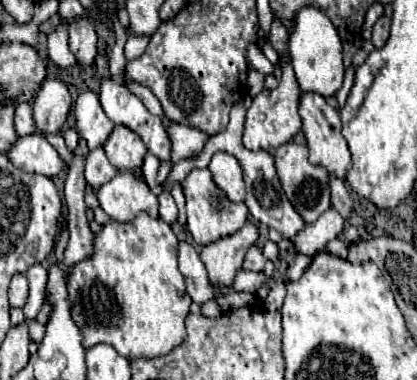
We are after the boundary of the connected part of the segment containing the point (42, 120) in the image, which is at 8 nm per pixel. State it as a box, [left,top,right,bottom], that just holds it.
[34,78,72,132]

